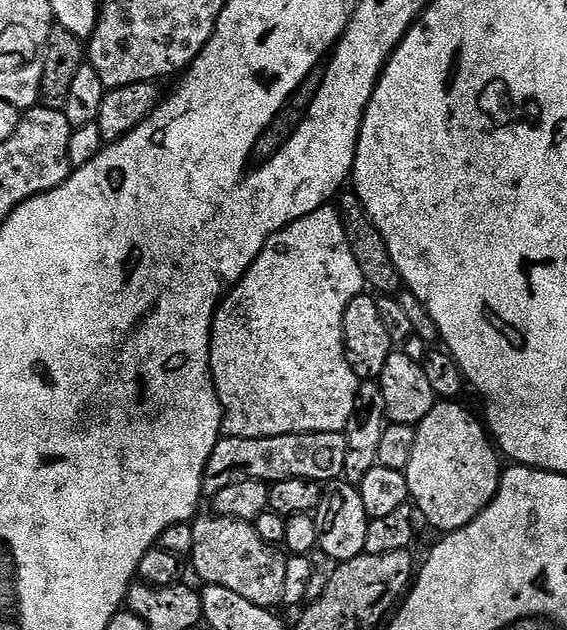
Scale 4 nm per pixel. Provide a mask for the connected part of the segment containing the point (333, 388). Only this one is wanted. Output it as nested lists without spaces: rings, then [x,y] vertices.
[[[324,208],[313,212],[309,216],[305,216],[301,220],[297,220],[293,224],[289,224],[281,232],[277,232],[265,244],[265,248],[261,248],[261,252],[257,256],[257,260],[253,260],[253,264],[245,272],[245,276],[240,282],[234,283],[226,291],[225,297],[220,301],[219,308],[215,312],[215,319],[211,325],[211,379],[215,382],[215,391],[223,405],[223,434],[228,438],[268,438],[269,436],[289,436],[290,434],[308,434],[309,432],[337,432],[344,433],[347,429],[347,421],[355,415],[355,401],[357,400],[357,392],[359,391],[360,379],[353,372],[353,368],[349,368],[349,360],[343,351],[343,321],[345,320],[345,308],[349,308],[349,304],[357,297],[358,294],[364,293],[365,283],[363,273],[357,264],[357,256],[353,256],[353,248],[351,241],[347,239],[347,232],[343,229],[343,220],[335,208]]]

